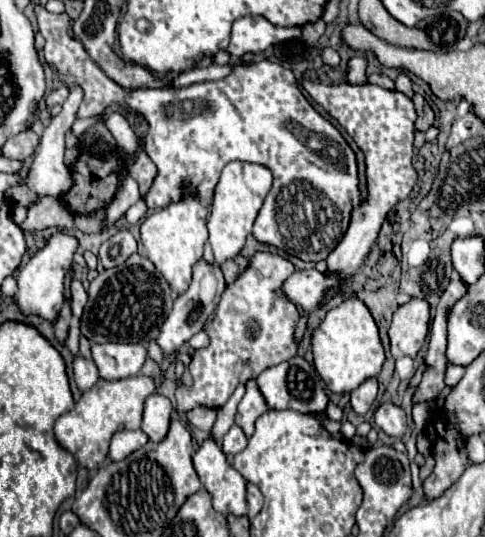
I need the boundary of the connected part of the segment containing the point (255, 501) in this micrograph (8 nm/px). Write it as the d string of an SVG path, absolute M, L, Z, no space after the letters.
M248 483L246 489L248 489L248 495L246 495L246 501L248 501L248 517L252 519L252 517L258 515L260 509L262 509L262 493L260 493L260 489L258 489L256 485L252 485L252 483Z

